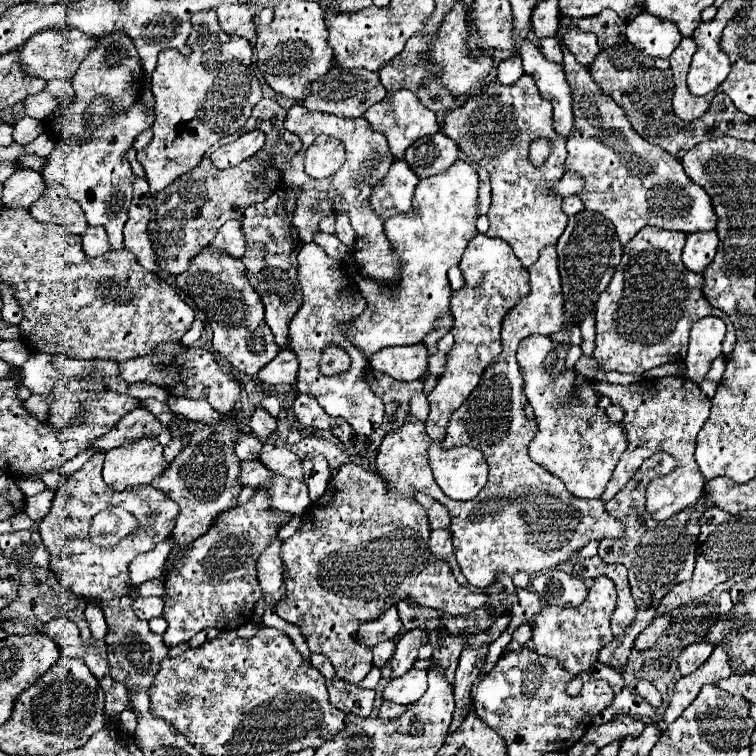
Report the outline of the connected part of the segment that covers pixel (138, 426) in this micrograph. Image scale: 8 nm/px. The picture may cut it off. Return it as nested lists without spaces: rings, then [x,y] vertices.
[[[144,407],[134,409],[132,413],[124,415],[114,429],[110,429],[106,435],[96,439],[92,447],[96,451],[110,451],[116,447],[122,447],[126,441],[138,441],[142,437],[158,437],[162,431],[160,421]]]

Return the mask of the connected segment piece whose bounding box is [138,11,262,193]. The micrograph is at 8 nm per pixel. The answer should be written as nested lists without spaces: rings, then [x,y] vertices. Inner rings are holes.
[[[200,11],[192,17],[192,33],[186,41],[184,51],[164,49],[158,53],[158,63],[152,73],[152,93],[156,99],[154,107],[156,121],[152,125],[154,139],[144,151],[138,153],[138,161],[142,163],[148,175],[150,193],[162,191],[180,175],[192,171],[214,143],[228,135],[234,135],[246,125],[252,107],[262,99],[262,89],[254,75],[250,59],[252,59],[250,43],[242,37],[226,35],[220,29],[214,11]]]

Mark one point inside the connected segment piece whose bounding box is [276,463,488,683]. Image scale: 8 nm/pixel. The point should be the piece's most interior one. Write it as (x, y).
(360, 549)

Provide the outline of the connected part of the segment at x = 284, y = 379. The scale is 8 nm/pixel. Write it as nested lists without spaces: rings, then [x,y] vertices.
[[[282,349],[274,361],[260,369],[258,379],[266,385],[294,385],[298,373],[298,359],[292,351]]]

